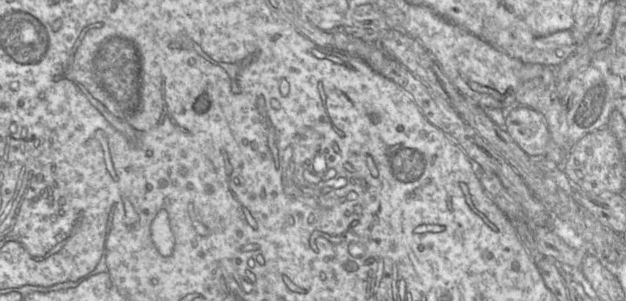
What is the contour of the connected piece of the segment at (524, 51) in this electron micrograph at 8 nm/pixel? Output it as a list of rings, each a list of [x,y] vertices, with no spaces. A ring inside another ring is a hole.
[[[508,27],[489,44],[524,64],[547,66],[559,66],[579,46],[570,30],[535,37],[527,27]]]

